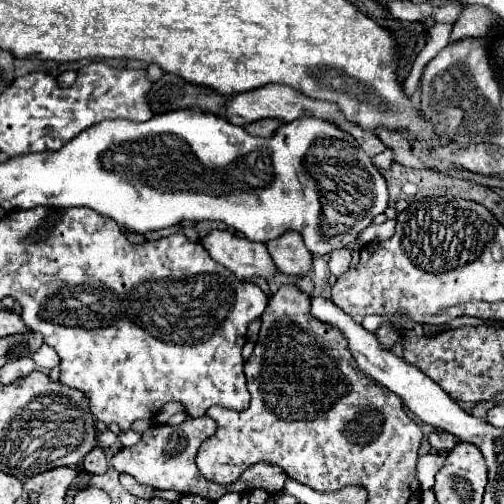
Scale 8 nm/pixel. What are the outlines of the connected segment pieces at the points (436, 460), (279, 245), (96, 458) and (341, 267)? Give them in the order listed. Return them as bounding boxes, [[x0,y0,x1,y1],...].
[[416,454,444,490],[266,232,312,276],[82,446,108,474],[330,248,350,274]]

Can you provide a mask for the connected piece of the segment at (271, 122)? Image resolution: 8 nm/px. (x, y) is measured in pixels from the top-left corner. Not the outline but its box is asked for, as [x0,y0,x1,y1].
[246,118,282,136]

